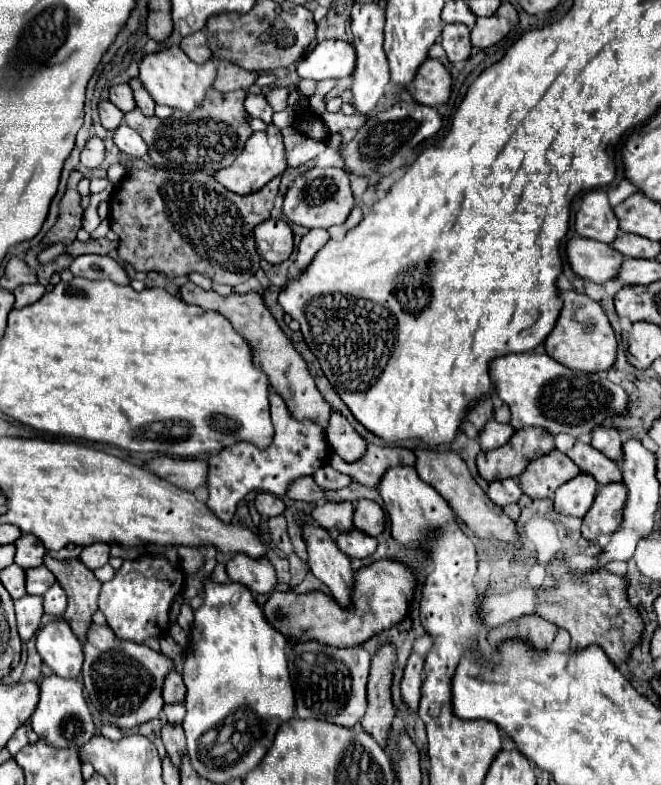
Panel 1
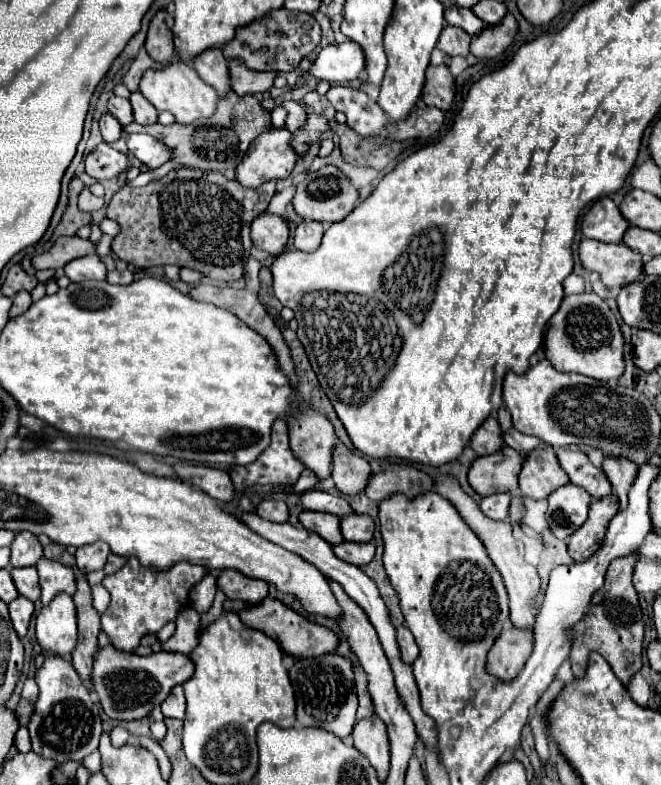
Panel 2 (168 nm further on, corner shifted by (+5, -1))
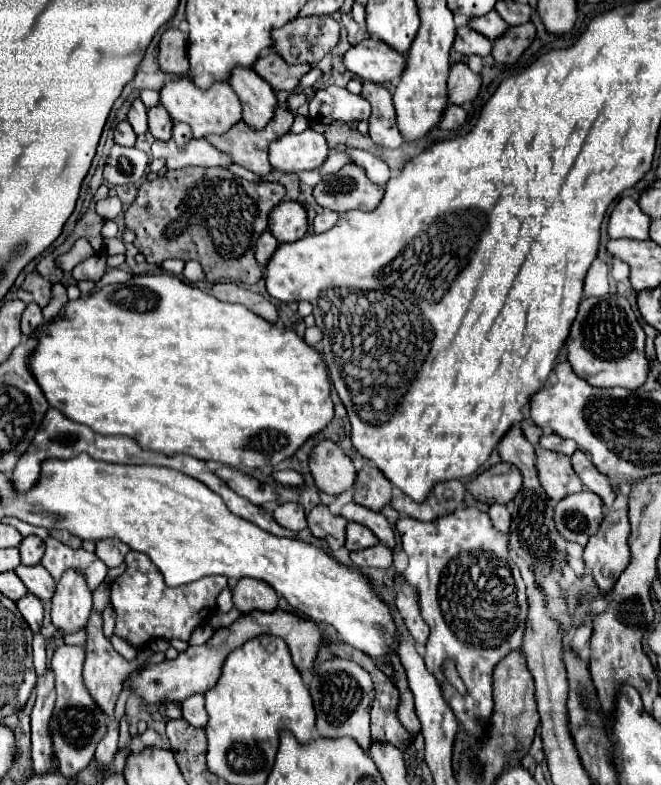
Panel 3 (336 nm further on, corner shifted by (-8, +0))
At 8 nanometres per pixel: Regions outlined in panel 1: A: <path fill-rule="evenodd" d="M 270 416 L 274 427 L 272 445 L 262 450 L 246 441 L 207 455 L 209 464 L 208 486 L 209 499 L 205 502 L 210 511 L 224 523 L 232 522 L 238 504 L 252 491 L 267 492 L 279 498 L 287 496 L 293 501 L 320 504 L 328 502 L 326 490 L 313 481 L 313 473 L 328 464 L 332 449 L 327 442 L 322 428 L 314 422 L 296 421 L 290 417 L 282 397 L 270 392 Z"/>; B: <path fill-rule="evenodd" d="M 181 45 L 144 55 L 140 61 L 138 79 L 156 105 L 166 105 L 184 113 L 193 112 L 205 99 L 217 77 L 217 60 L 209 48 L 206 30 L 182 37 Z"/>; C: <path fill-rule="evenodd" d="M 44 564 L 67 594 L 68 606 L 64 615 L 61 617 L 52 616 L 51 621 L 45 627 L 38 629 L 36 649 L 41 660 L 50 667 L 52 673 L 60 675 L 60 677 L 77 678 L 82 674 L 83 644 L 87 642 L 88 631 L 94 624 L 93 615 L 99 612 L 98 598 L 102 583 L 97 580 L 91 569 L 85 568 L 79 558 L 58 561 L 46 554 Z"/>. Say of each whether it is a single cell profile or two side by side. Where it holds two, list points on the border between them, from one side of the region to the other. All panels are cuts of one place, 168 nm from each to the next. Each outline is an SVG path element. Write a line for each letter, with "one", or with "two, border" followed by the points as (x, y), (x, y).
A: two, border (311, 476), (306, 475), (296, 479), (285, 493), (286, 495)
B: two, border (180, 46), (194, 62), (203, 63), (206, 60), (213, 59)
C: two, border (62, 616), (72, 631), (82, 645)

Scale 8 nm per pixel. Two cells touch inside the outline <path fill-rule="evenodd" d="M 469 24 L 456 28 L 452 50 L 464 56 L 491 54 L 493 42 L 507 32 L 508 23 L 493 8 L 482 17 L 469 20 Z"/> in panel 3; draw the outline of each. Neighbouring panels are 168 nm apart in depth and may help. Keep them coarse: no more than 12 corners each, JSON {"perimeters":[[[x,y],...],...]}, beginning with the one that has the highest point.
{"perimeters":[[[495,8],[469,20],[470,27],[492,42],[509,27]],[[456,28],[452,50],[464,56],[491,54],[493,42],[476,29]]]}

